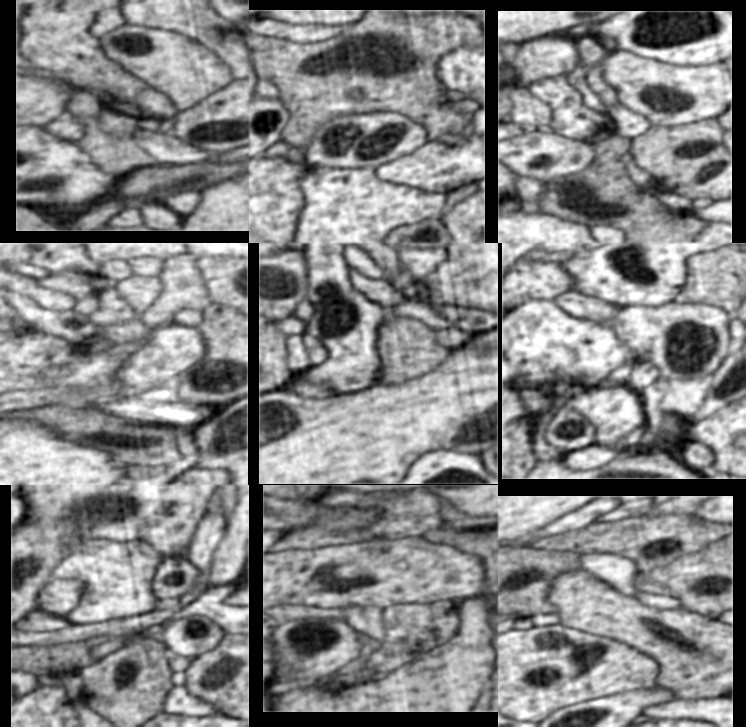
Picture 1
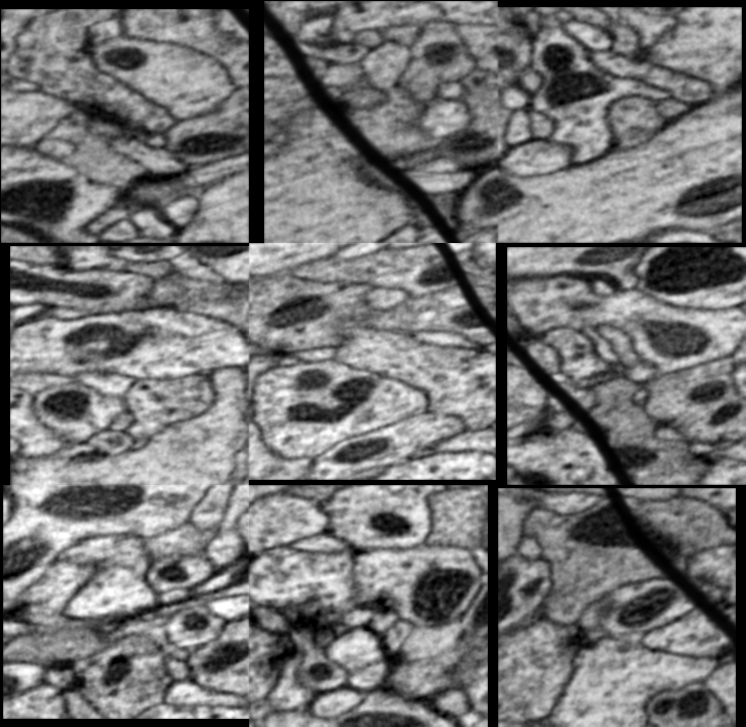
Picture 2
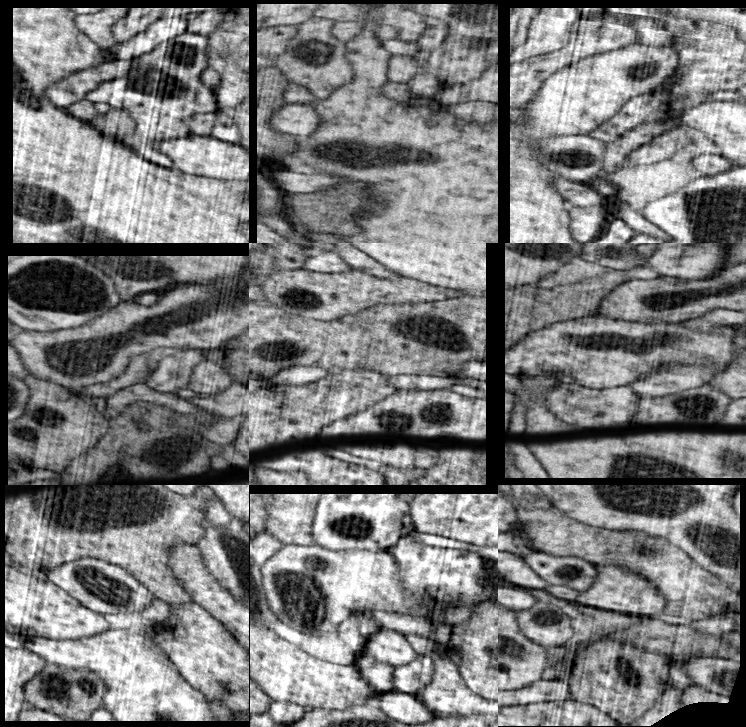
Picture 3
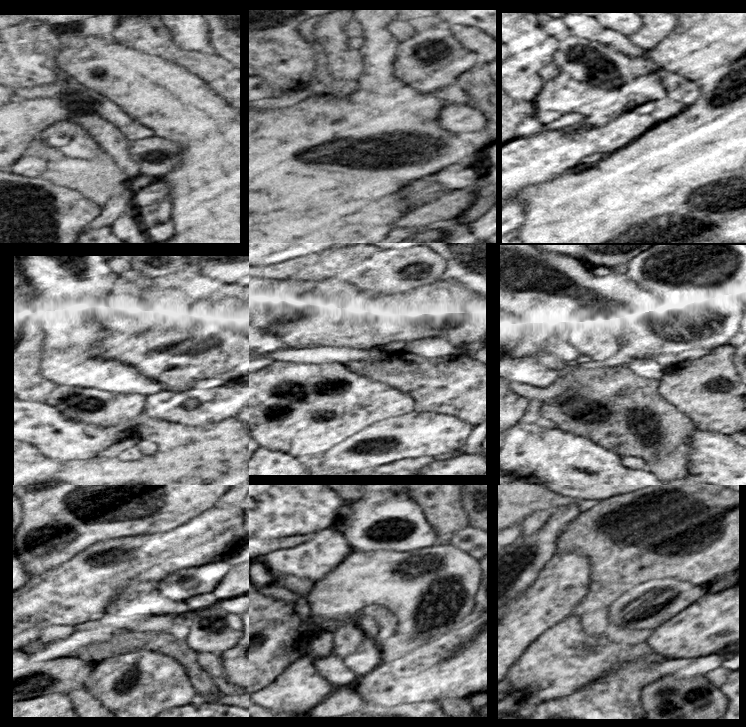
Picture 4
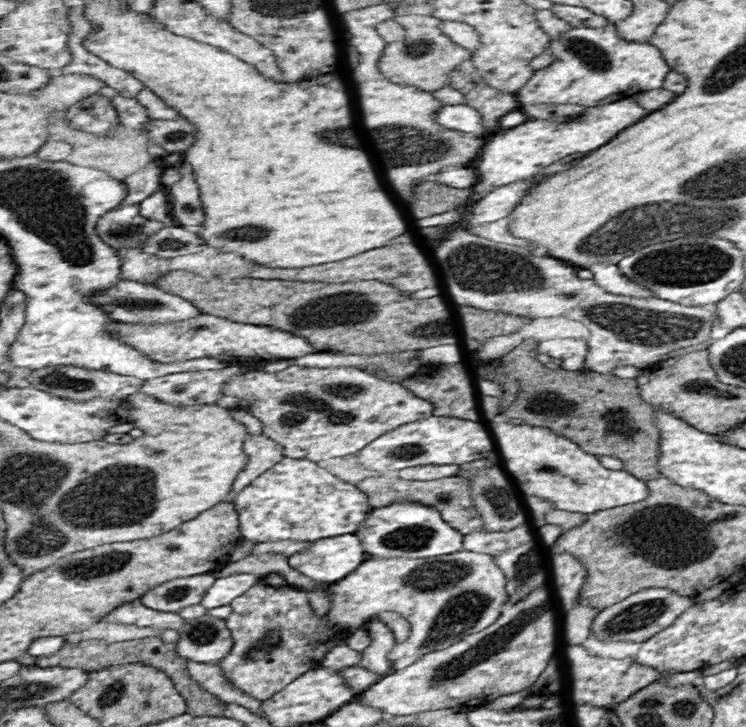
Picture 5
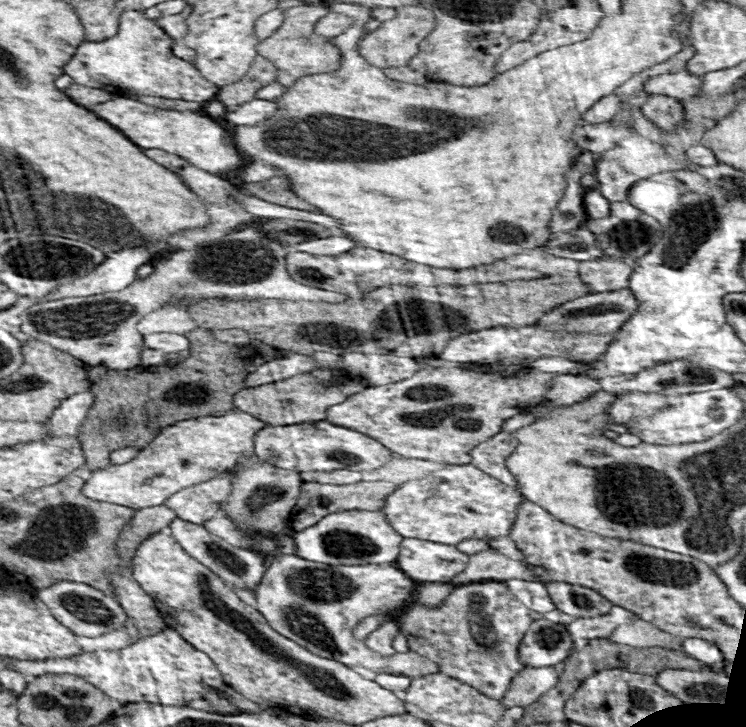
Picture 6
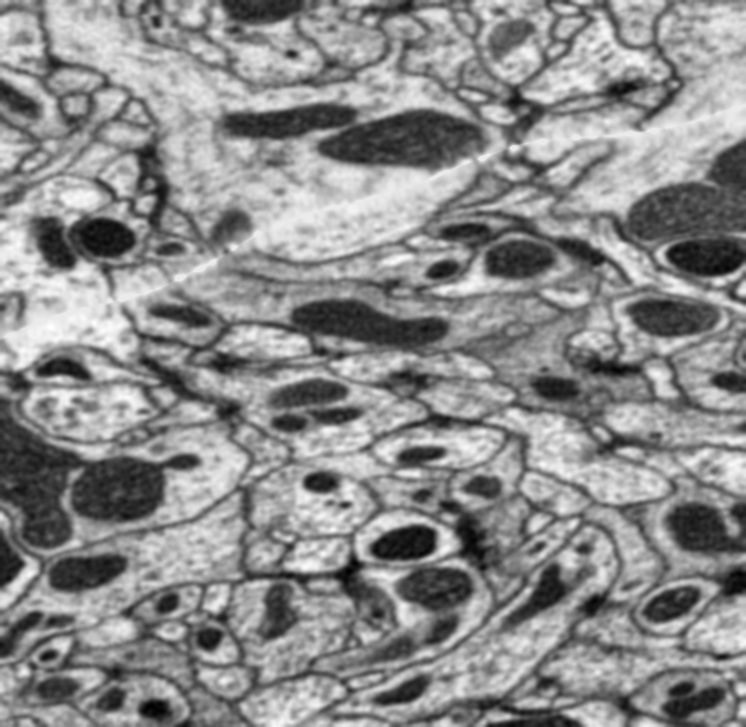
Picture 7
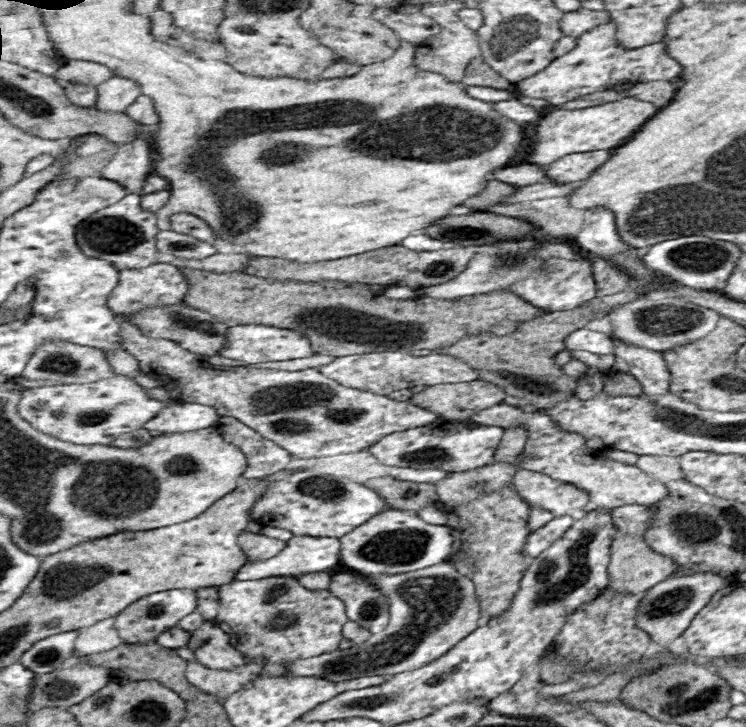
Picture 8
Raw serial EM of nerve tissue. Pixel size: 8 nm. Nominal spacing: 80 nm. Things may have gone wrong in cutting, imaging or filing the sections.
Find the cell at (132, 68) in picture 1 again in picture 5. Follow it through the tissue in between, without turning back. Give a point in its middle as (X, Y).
(288, 199)

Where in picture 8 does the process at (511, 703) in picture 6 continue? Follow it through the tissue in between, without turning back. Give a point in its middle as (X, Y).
(224, 683)

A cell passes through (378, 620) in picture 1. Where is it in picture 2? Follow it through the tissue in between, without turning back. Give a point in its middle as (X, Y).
(114, 385)

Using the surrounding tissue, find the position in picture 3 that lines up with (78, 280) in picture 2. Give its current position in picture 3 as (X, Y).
(691, 287)

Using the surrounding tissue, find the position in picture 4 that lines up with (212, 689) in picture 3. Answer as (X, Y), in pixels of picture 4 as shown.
(536, 700)

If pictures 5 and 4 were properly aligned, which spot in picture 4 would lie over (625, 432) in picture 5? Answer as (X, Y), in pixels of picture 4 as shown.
(648, 430)

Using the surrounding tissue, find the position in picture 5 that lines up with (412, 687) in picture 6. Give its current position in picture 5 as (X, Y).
(344, 683)

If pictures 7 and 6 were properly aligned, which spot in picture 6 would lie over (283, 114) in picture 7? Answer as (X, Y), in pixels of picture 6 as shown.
(455, 112)

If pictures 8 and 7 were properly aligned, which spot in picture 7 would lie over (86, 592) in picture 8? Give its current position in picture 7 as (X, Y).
(93, 590)

